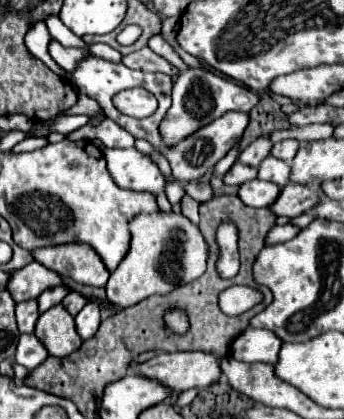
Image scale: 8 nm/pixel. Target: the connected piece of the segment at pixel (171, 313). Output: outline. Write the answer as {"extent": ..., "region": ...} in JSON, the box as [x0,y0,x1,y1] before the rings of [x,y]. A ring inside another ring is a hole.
{"extent":[163,307,189,335],"region":[[[169,307],[163,315],[167,327],[175,333],[175,335],[185,335],[189,331],[189,317],[183,309],[177,309],[177,307]]]}

